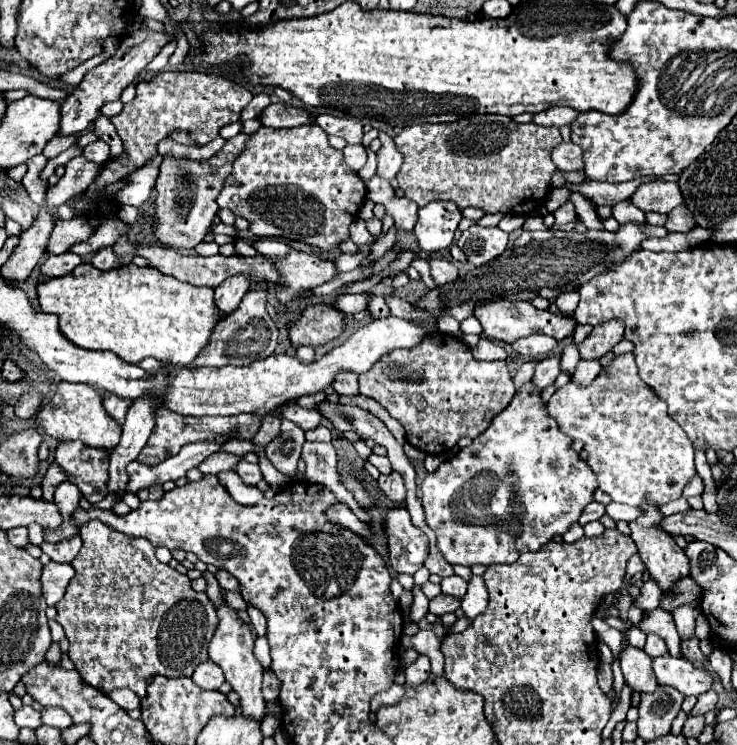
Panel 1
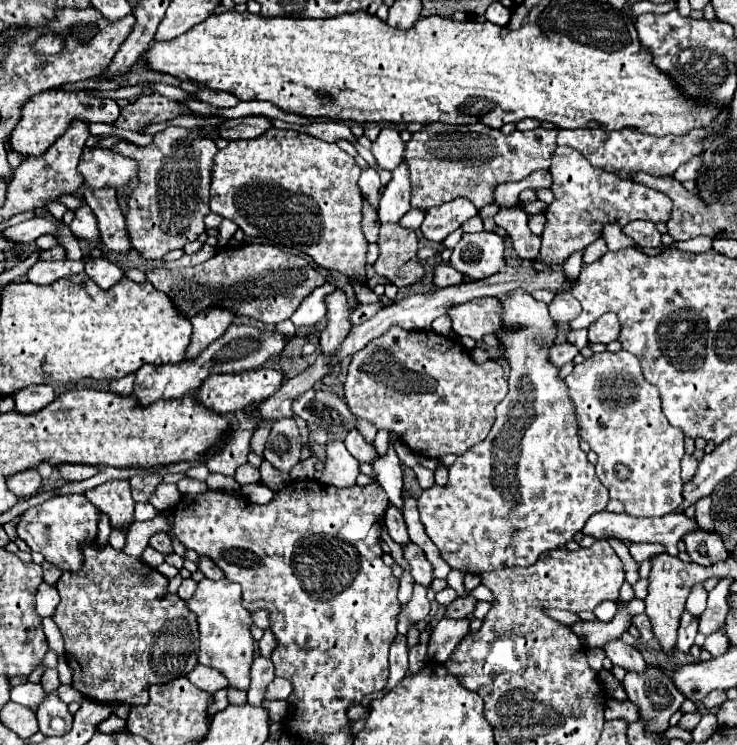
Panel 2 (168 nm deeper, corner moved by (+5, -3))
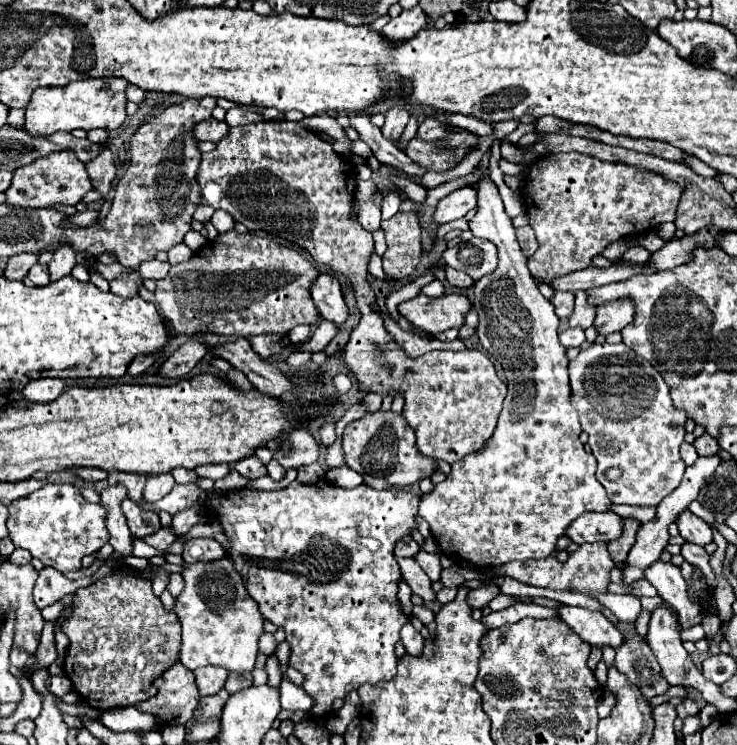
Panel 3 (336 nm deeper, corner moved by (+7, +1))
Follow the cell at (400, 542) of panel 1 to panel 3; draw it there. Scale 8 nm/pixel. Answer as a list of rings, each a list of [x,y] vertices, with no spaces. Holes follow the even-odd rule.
[[[419,551],[415,555],[415,561],[423,567],[423,571],[429,575],[431,581],[439,581],[439,573],[441,573],[441,563],[439,563],[439,555],[431,555],[425,551]]]

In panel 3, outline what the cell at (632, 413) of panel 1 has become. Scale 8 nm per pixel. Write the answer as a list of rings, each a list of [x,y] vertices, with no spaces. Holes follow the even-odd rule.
[[[597,341],[569,363],[569,381],[571,405],[579,413],[583,431],[589,435],[591,453],[599,463],[597,481],[607,489],[609,499],[623,505],[659,505],[663,497],[677,489],[687,467],[679,455],[687,413],[673,405],[663,377],[649,361],[639,357],[625,343],[609,345],[605,341]]]

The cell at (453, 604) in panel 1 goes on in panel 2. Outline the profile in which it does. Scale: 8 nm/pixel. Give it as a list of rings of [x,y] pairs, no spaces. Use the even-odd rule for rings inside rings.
[[[457,597],[451,605],[445,607],[445,617],[465,619],[469,613],[473,613],[475,603],[477,603],[477,601],[475,601],[473,597]]]

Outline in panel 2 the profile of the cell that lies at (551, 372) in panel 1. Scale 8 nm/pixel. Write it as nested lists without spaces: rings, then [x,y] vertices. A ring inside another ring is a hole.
[[[569,343],[553,345],[553,347],[549,349],[549,363],[551,363],[553,367],[561,369],[565,363],[573,361],[573,357],[575,357],[577,353],[579,353],[579,351],[577,351],[573,345],[569,345]]]

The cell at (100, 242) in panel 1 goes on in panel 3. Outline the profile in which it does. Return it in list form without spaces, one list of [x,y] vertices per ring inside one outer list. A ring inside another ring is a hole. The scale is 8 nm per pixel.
[[[21,253],[21,255],[15,255],[7,261],[7,267],[3,271],[5,279],[23,279],[27,275],[27,271],[37,263],[37,257],[31,255],[31,253]]]

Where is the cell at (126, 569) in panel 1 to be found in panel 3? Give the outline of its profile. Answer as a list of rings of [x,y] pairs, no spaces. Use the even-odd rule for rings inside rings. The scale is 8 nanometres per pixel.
[[[115,569],[95,585],[75,591],[73,605],[71,617],[61,627],[71,641],[63,667],[79,697],[95,711],[151,699],[155,677],[177,663],[181,641],[181,625],[175,613],[167,613],[161,599],[153,595],[151,581],[127,569]]]

